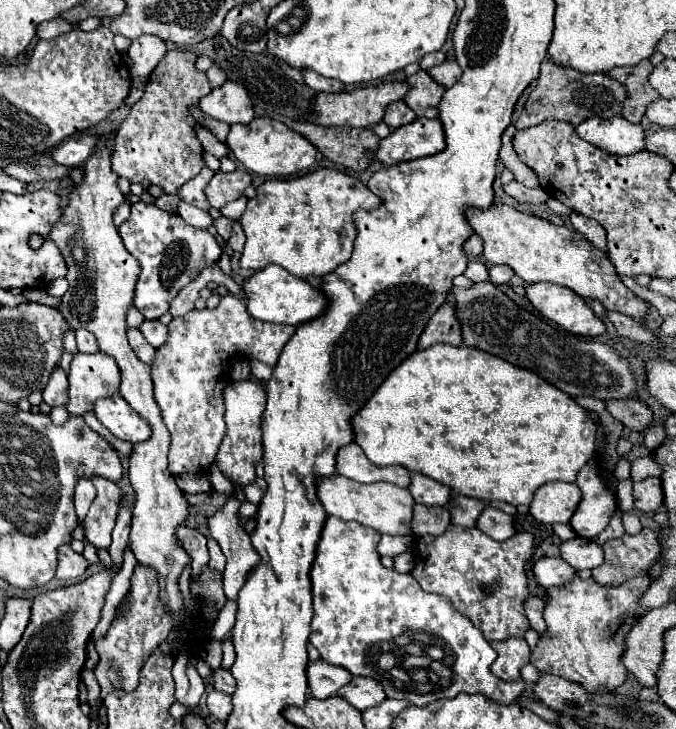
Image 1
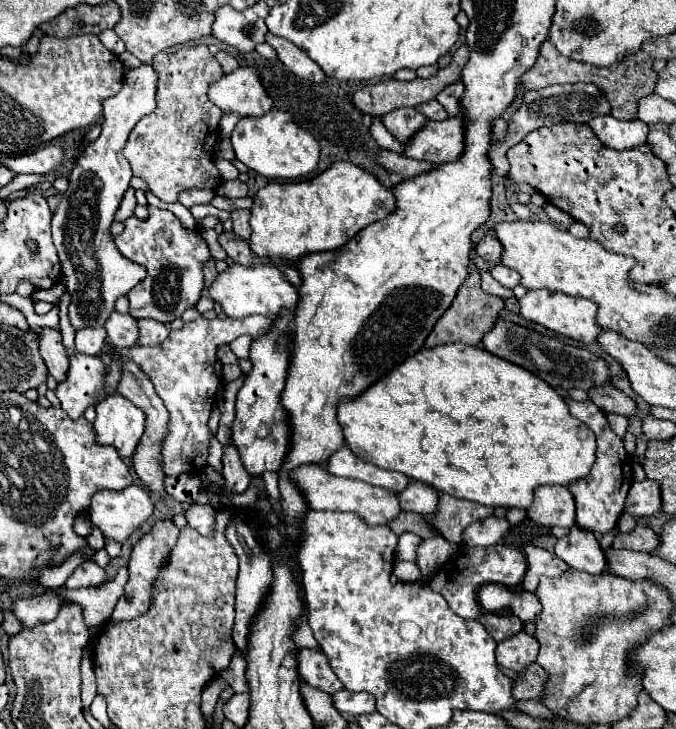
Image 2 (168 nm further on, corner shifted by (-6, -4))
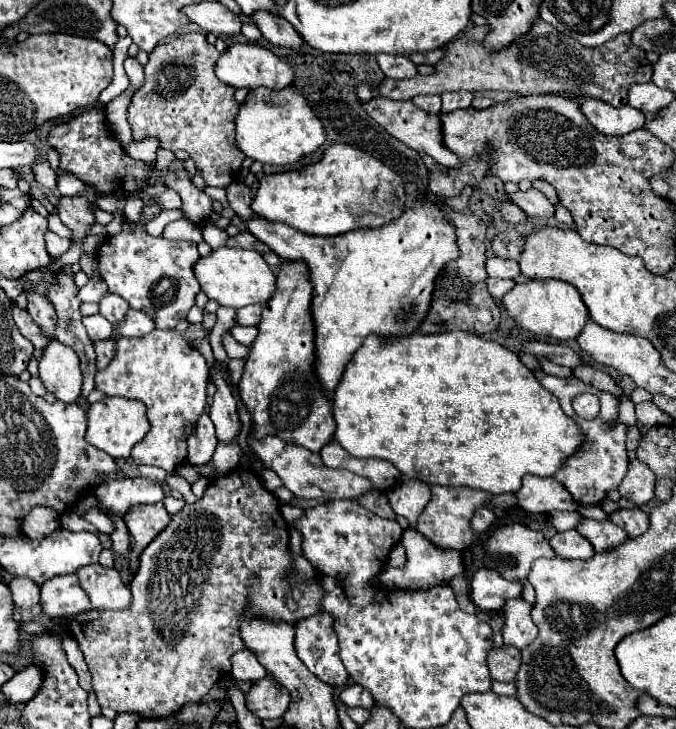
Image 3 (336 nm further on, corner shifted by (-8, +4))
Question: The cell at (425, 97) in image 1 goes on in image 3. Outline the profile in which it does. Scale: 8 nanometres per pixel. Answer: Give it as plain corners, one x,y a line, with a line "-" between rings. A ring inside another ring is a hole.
414,96
412,102
428,114
440,114
440,96

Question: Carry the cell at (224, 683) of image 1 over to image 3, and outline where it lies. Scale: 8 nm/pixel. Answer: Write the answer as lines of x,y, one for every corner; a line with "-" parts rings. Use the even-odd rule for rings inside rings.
240,650
232,656
232,678
234,680
262,680
266,676
266,668
258,662
252,650

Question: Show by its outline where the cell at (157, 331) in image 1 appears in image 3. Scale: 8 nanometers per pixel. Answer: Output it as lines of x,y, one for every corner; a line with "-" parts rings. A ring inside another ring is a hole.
130,308
126,312
126,318
116,326
116,334
126,336
126,338
144,336
144,334
148,334
152,330
154,330
154,322
144,312
138,312
134,308

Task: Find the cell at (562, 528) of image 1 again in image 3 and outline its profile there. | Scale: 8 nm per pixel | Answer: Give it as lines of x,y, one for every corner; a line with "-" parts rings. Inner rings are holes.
559,512
551,516
550,521
556,528
557,532
564,532
566,530
575,528
580,519
580,515
575,512

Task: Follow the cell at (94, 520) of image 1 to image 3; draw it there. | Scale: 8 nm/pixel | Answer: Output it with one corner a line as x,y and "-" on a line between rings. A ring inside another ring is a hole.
124,478
118,482
108,482
96,488
96,498
100,506
116,516
124,516
130,506
152,504
164,498
158,482
148,478

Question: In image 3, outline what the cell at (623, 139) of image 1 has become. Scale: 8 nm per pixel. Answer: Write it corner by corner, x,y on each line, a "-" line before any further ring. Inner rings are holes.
586,98
582,100
580,106
582,114
586,116
586,120
602,134
608,136
620,136
620,134
628,134
632,130
638,130
644,126
644,114
628,104
614,108
602,100
596,98

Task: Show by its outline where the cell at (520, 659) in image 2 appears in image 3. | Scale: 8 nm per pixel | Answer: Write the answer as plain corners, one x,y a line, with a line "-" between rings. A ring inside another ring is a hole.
514,598
506,602
506,606
502,608
502,616
506,618
502,626
504,644
510,644
522,650
536,638
538,630
530,618
530,610
532,606
522,598

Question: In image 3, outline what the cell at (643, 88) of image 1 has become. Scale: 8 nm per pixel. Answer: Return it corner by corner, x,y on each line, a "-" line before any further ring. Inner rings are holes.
540,18
534,20
532,28
522,34
522,38
514,40
510,46
502,50
488,50
484,46
484,38
490,32
488,26
474,26
464,32
462,38
454,38
448,48
446,56
436,64
436,72
430,76
420,76
416,74
410,80
390,80
386,78
380,86
380,94
392,100
412,100
418,94
444,94
444,92
482,92
482,90
498,90
498,92
516,92
522,96
528,94
546,94
546,92
566,92
574,96
590,96
604,100
612,106
622,106
626,104
626,92
632,84
638,82
650,82
652,76
652,64
646,60
646,54
632,44
630,34
618,34
616,38
604,42
598,48
586,48
568,34
562,34
554,26
542,22

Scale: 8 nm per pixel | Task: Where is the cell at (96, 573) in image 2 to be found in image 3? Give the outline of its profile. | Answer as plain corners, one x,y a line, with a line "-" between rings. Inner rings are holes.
94,564
80,568
76,574
82,588
88,592
94,610
126,610
126,606
130,606
130,588
124,586
116,568

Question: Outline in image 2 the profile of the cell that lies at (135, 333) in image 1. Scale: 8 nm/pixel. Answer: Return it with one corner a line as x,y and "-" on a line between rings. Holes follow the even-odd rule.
112,312
112,316
104,324
104,328
108,332
108,342
114,344
116,348
138,346
140,330
138,330
138,322
130,314

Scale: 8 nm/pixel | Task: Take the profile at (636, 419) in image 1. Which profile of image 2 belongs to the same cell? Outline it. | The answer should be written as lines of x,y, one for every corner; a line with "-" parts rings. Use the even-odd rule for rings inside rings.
610,384
592,388
588,394
590,394
590,400
604,412
620,414
620,416
626,416
626,418
632,418
638,412
636,402

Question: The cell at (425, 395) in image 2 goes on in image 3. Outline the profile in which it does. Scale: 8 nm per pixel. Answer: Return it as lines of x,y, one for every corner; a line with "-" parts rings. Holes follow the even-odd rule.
462,330
460,332
442,332
442,334
416,332
416,334
410,334
410,338
398,338
398,342
386,342
386,346
382,346
382,342
378,342
378,338
366,338
366,342
358,350
358,354
354,354
354,358
346,364
346,370
334,390
332,414
336,420
334,438
336,438
336,442
340,442
340,446
346,452
350,452
350,456
388,460
404,476
422,480
430,486
434,486
434,484
470,486
470,488
478,488
478,490
484,490
490,494
516,492
522,486
522,476
526,476
526,474
536,474
542,478
552,476
564,464
564,460
568,456
572,456
574,450
580,448
582,436
584,436
582,430
576,426
576,422
562,412
558,398
554,394
550,394
546,388
542,388
542,384
536,380
532,370
528,370
514,352
510,352
508,348
504,348
492,340
484,340
480,336
474,336
474,334
462,332

